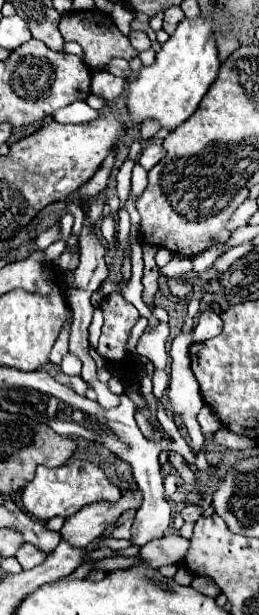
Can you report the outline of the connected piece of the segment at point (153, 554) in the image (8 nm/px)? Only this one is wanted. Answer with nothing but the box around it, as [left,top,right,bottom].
[141,532,191,568]

